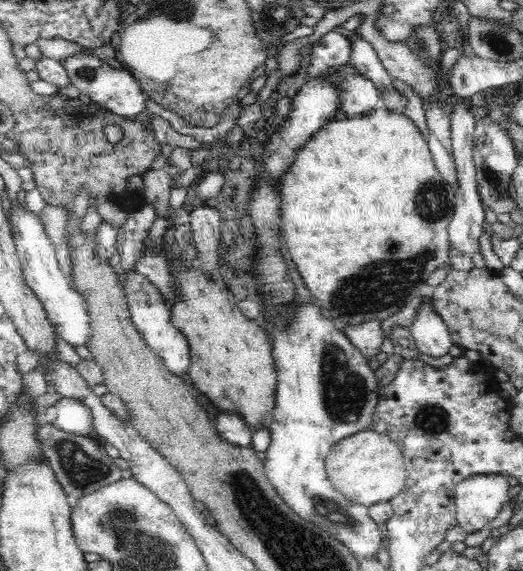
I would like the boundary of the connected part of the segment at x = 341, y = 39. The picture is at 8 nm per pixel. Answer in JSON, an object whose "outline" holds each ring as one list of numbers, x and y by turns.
{"outline":[[335,31,323,35,312,45,310,65,312,71,325,71,325,67,340,66,350,60,351,40]]}

